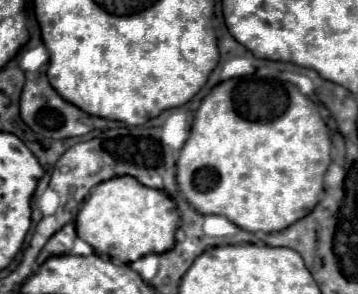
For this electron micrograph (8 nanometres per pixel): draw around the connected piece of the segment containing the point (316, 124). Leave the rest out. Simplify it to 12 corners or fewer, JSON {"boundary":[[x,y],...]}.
{"boundary":[[229,79],[177,159],[189,205],[283,231],[331,137],[281,79]]}

